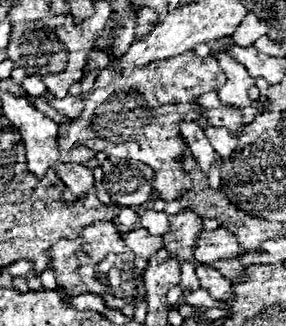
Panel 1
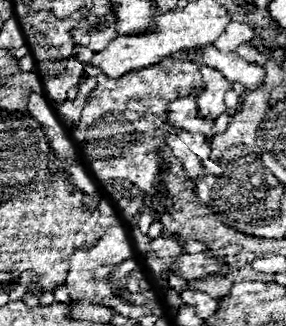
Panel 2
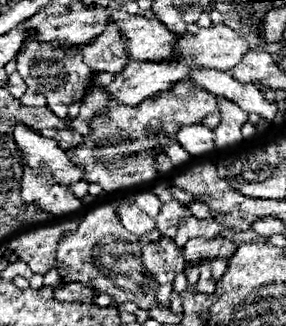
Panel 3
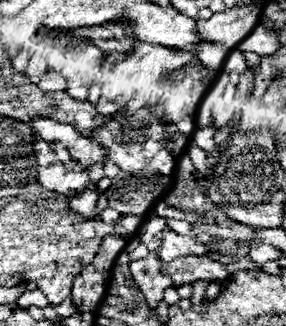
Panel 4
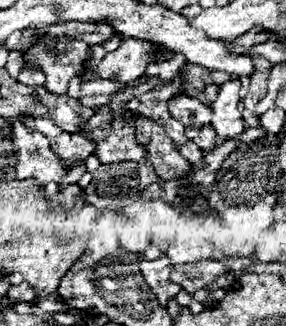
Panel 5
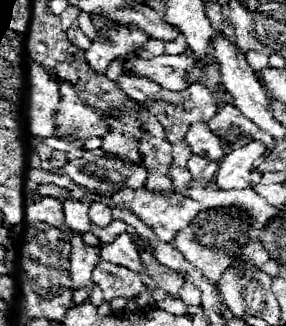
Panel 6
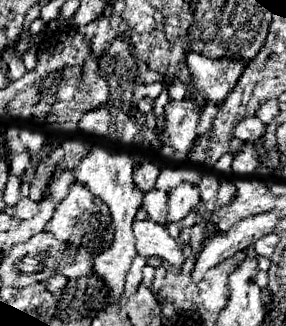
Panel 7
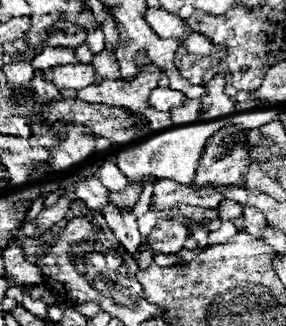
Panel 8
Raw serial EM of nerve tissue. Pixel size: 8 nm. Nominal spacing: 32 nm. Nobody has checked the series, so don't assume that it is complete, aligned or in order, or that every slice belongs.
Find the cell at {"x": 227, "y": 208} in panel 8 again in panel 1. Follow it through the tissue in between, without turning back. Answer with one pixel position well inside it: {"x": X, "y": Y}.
{"x": 285, "y": 248}

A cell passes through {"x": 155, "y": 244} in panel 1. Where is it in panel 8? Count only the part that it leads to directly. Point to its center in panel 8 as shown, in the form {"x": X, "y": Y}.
{"x": 92, "y": 191}

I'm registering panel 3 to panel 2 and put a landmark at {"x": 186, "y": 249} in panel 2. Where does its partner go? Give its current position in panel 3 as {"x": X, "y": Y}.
{"x": 200, "y": 212}

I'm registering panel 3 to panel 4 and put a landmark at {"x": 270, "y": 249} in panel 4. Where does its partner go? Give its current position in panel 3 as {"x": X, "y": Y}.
{"x": 272, "y": 220}

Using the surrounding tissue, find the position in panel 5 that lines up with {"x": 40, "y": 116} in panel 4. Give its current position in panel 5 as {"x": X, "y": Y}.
{"x": 22, "y": 110}

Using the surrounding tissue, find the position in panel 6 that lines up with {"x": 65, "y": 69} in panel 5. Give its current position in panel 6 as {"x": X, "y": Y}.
{"x": 114, "y": 46}

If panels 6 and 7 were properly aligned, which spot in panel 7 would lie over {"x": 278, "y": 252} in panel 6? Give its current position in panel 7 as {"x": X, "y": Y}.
{"x": 76, "y": 283}

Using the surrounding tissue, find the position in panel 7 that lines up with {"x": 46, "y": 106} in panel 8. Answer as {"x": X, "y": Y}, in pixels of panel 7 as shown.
{"x": 227, "y": 122}

